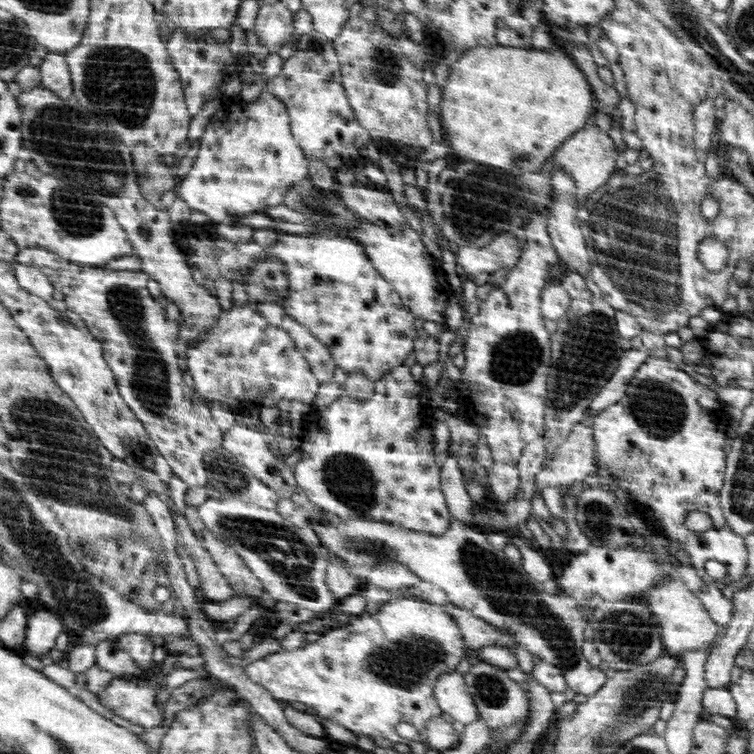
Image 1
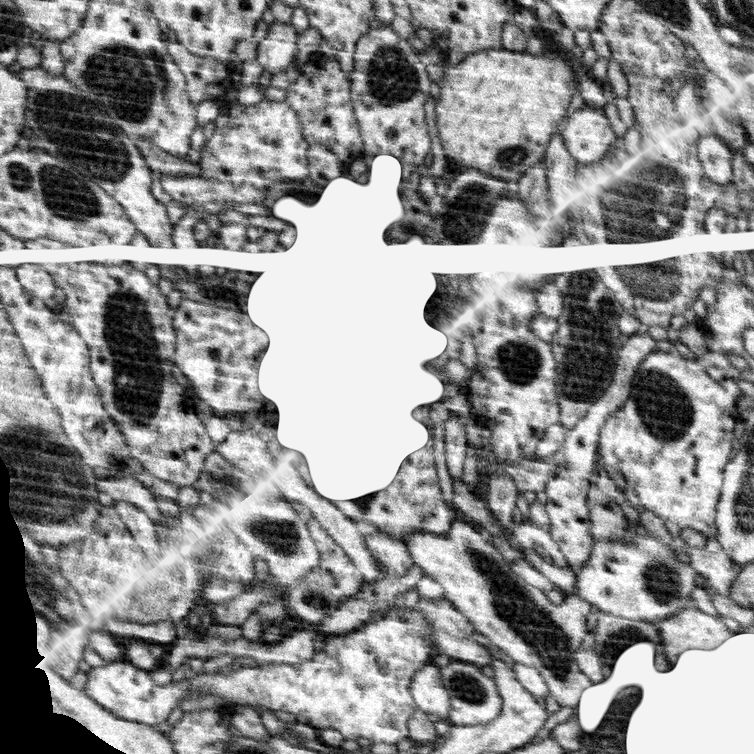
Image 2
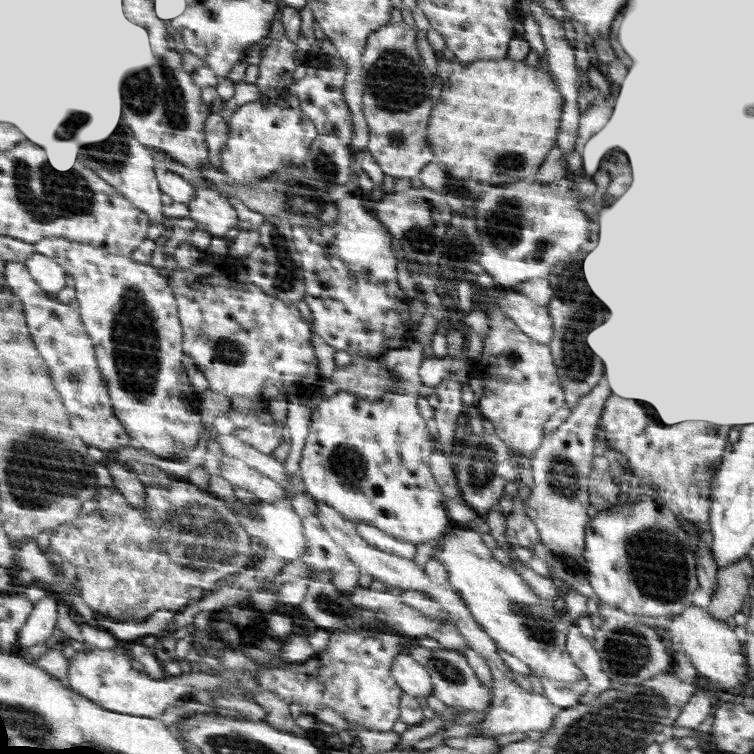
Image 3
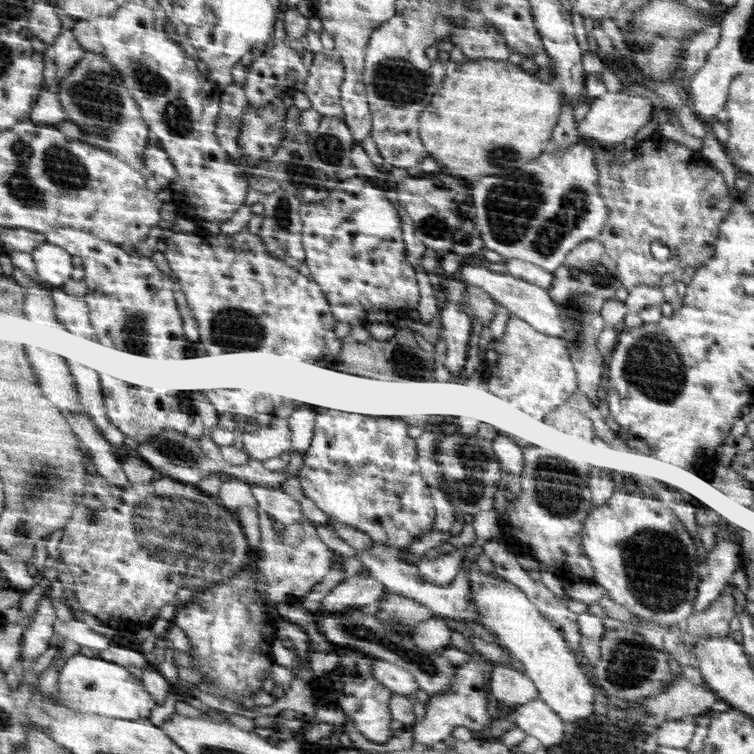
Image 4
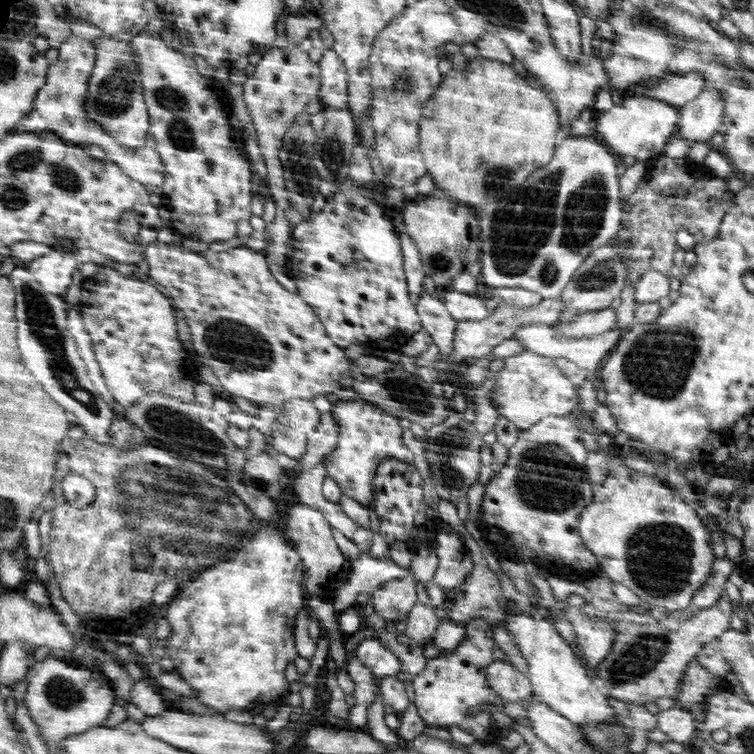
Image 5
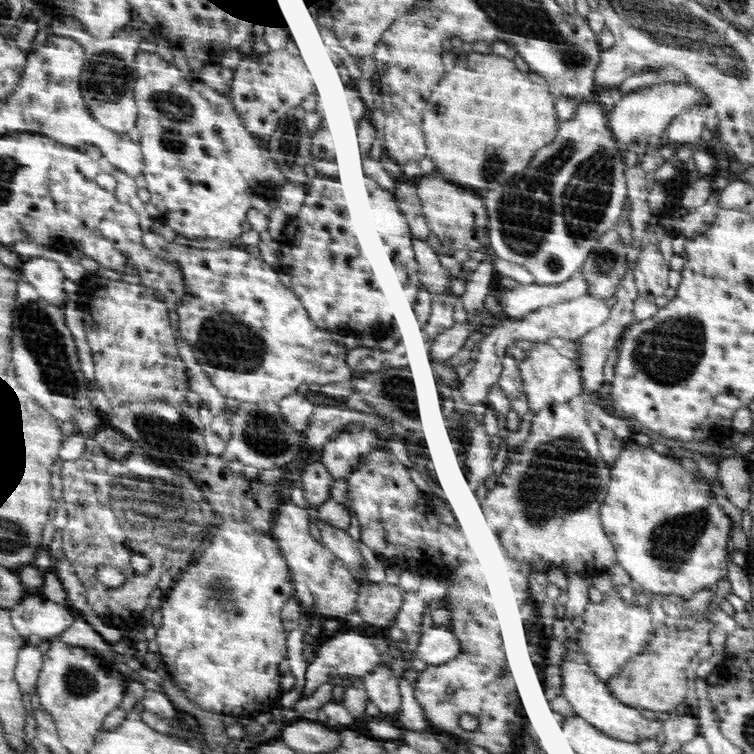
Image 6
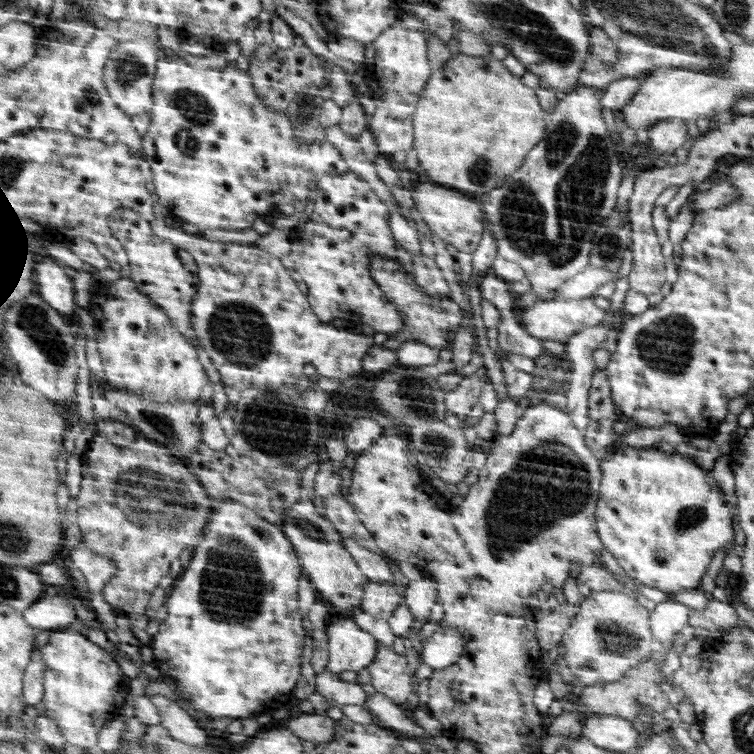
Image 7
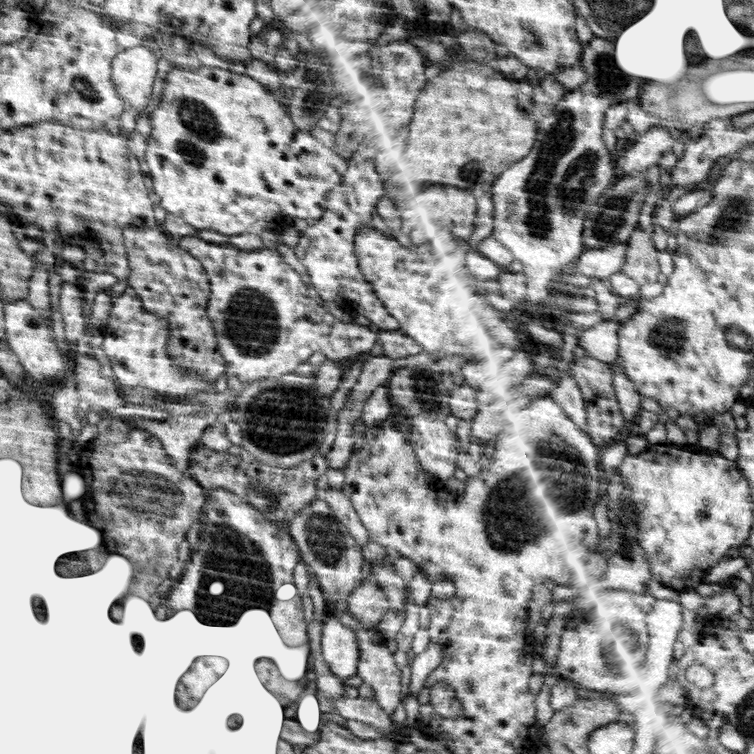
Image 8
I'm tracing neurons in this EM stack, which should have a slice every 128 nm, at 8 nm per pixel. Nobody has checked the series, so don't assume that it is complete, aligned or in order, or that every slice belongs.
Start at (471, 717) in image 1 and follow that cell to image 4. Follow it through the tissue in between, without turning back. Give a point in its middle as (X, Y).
(401, 681)

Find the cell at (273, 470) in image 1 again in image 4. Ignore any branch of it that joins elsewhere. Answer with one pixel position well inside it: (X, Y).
(263, 444)

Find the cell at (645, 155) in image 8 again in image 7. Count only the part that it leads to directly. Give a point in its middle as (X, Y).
(665, 138)

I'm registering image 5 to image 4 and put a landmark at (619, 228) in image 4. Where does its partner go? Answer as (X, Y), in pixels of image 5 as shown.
(622, 238)

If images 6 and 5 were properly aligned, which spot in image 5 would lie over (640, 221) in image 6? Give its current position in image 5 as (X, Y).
(643, 221)

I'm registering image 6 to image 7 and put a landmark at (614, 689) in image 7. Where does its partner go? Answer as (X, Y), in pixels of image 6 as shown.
(625, 685)

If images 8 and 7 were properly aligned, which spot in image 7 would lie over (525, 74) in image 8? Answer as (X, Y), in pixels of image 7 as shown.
(527, 67)

